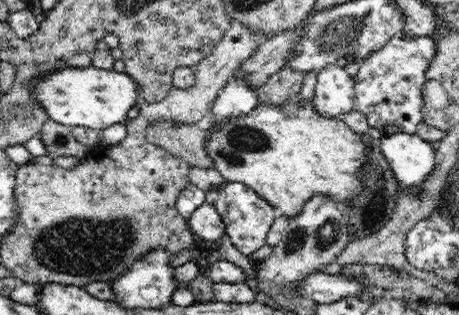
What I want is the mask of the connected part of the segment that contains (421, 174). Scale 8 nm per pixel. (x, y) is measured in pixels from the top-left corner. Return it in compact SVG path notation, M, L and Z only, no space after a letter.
M416 134L387 135L381 138L380 146L383 157L392 166L400 190L419 186L435 168L435 150Z

